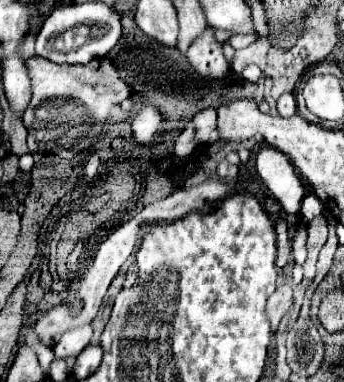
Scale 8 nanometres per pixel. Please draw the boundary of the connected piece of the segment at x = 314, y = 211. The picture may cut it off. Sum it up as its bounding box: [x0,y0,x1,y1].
[301,194,324,223]

